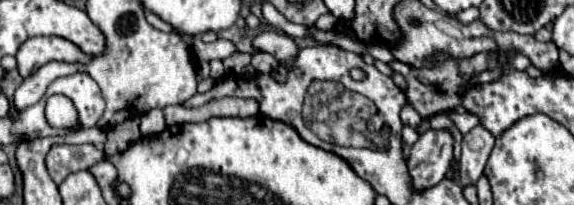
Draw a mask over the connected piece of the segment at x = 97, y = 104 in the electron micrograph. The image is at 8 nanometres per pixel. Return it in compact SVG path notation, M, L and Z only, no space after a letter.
M72 74L66 78L58 78L46 90L46 96L64 94L68 96L76 108L80 108L80 130L84 130L85 143L96 146L103 145L107 139L105 130L96 126L97 118L94 113L104 113L105 101L100 94L100 88L88 74Z

